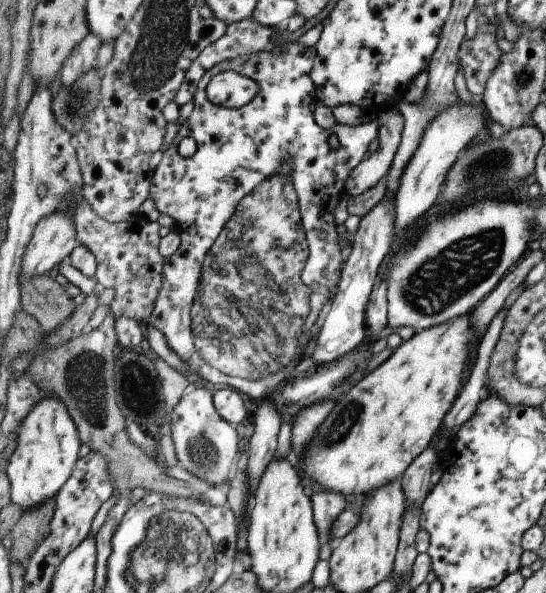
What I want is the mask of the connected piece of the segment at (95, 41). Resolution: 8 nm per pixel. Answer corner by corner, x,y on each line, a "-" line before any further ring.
90,32
90,35
74,48
70,58
62,66
61,82
63,87
72,87
73,83
77,83
82,78
84,72
95,67
102,43
102,38

